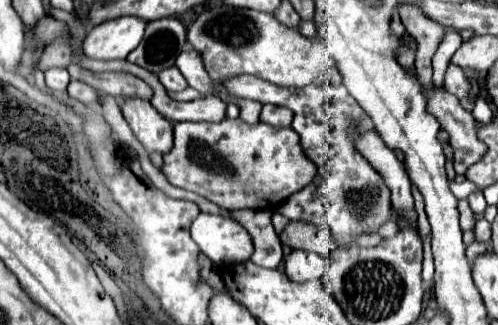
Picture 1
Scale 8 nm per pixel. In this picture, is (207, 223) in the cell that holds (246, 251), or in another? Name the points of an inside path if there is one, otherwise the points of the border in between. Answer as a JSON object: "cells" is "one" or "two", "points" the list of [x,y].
{"cells":"one","points":[[224,242]]}

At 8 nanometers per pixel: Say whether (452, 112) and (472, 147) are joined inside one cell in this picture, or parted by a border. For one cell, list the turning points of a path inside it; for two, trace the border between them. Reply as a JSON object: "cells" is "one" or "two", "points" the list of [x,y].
{"cells":"one","points":[[468,128]]}

